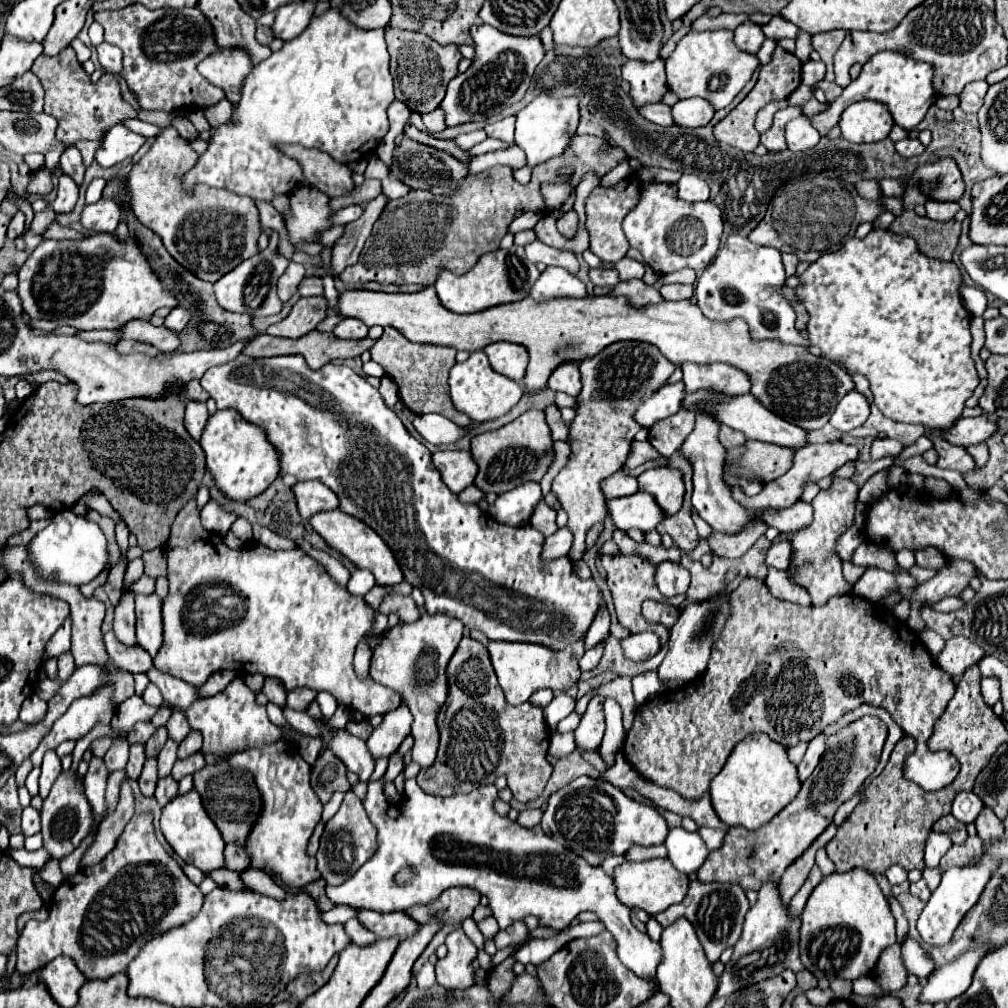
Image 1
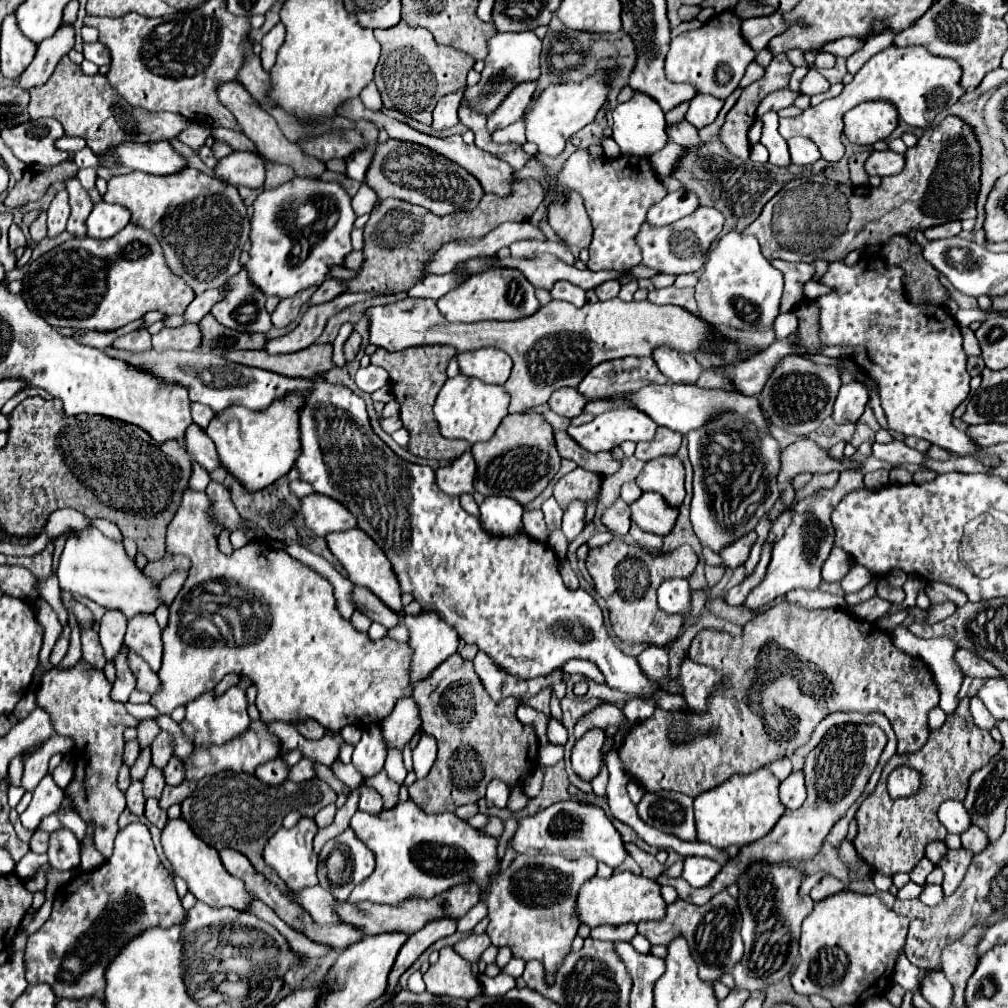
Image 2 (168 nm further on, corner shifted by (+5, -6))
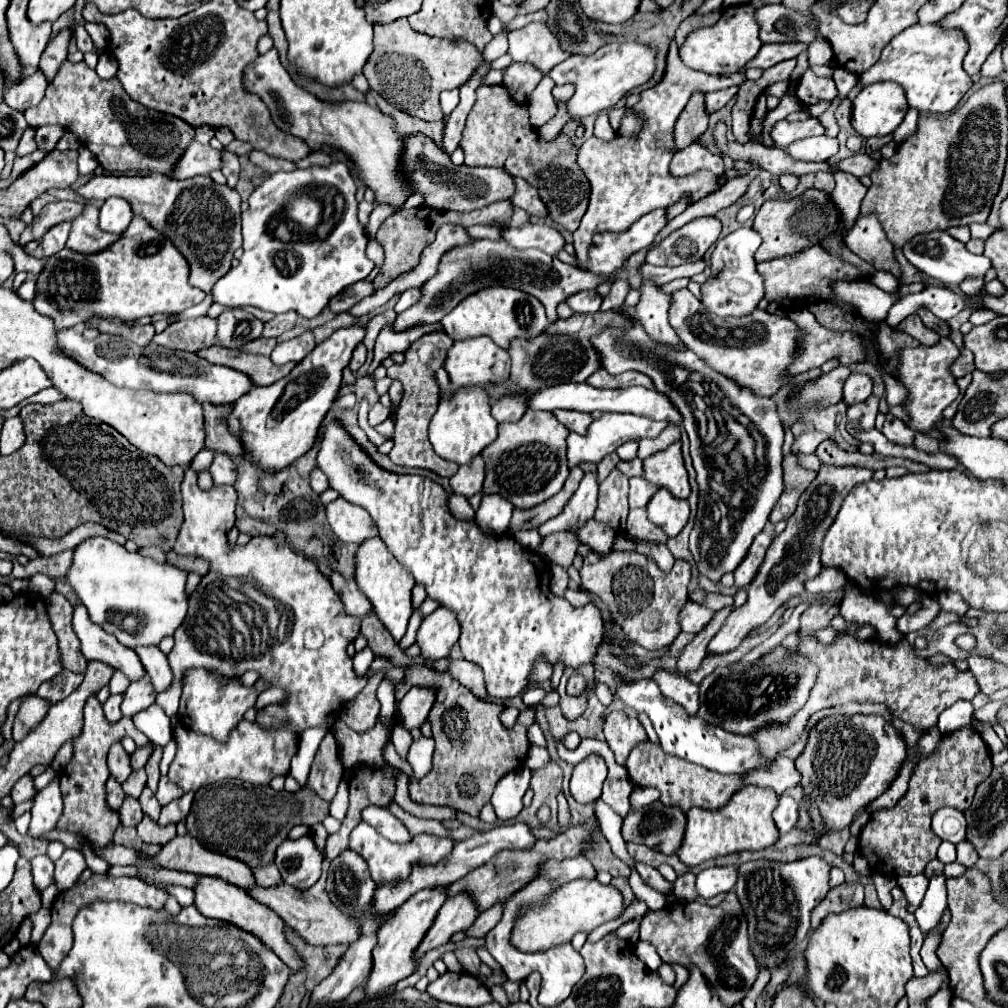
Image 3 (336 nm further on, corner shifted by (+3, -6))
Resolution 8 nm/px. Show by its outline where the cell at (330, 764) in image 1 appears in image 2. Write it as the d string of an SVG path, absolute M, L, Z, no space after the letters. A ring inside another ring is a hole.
M219 772L215 776L207 776L197 782L195 792L181 804L181 816L189 822L191 830L211 848L215 850L237 850L249 858L253 868L261 872L267 880L271 880L283 894L287 892L285 882L269 868L263 860L263 846L267 844L269 836L273 836L281 828L281 820L291 812L299 810L301 816L315 818L315 814L333 804L337 798L335 790L315 778L303 784L285 782L281 786L267 786L255 776L249 774L233 774L233 772Z

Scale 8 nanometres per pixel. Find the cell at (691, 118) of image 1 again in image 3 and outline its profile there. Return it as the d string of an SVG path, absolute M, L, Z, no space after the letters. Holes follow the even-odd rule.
M727 88L727 90L705 94L705 110L707 110L707 114L713 114L713 112L721 110L735 94L737 94L737 88Z

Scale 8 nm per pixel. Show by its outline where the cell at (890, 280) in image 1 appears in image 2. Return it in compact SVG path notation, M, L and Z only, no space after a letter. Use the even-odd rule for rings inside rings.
M861 258L855 266L845 266L843 262L833 262L829 266L829 272L821 278L821 284L833 288L835 292L817 298L817 304L821 308L821 342L825 346L853 346L853 360L855 364L875 378L879 384L879 396L881 406L889 418L889 428L905 434L905 436L917 436L923 438L947 452L951 452L957 458L973 456L987 468L995 468L1001 464L1001 460L993 454L981 454L981 446L977 446L965 430L957 430L951 422L953 410L967 398L969 394L969 380L967 374L967 354L963 350L963 338L961 332L953 320L953 316L947 312L947 318L935 316L935 308L927 304L911 304L905 298L903 290L903 270L897 266L887 266L879 260L867 260Z

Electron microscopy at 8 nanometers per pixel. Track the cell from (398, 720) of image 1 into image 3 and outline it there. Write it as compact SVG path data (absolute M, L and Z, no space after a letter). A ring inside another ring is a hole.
M413 686L399 702L397 702L397 716L399 724L405 730L419 728L431 710L431 704L435 702L435 692L429 688L417 688Z

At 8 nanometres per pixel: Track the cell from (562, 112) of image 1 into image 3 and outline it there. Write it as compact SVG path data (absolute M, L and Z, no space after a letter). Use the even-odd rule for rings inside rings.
M615 42L599 48L593 56L569 56L565 62L557 64L549 76L557 86L573 84L575 92L565 100L565 112L569 120L583 120L589 114L599 114L613 108L629 90L645 84L655 70L655 50L639 42Z

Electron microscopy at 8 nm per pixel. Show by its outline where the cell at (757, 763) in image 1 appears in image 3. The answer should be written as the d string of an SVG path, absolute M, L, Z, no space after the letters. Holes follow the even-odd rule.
M749 784L749 786L743 786L737 794L733 794L731 800L719 810L709 812L705 808L691 808L687 812L685 840L677 852L679 858L687 866L697 866L715 856L725 856L741 850L763 850L775 844L779 838L779 830L775 828L775 820L771 814L777 806L777 800L779 796L775 794L775 790Z

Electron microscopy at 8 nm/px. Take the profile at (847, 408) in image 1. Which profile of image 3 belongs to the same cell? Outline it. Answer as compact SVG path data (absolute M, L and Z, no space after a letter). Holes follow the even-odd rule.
M851 374L845 382L845 388L843 388L843 402L847 406L853 406L853 404L859 404L863 400L867 400L871 396L871 388L873 388L873 382L869 376L865 374Z

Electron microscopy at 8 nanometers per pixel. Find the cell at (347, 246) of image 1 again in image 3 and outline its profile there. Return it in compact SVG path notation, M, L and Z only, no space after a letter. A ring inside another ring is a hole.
M287 312L287 314L279 314L279 316L275 316L273 320L265 322L263 336L265 336L265 338L277 338L277 336L281 336L283 332L295 328L297 318L299 318L299 316L297 316L295 312Z

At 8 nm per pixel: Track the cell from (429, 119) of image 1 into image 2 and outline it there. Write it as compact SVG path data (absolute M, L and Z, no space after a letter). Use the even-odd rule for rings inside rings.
M463 88L463 90L457 90L457 92L453 92L453 94L445 94L445 96L437 102L437 106L435 106L435 110L433 110L433 128L435 128L435 130L443 130L443 128L455 126L455 124L459 122L459 118L457 118L457 108L459 108L459 102L461 102L461 98L463 98L463 92L465 92L465 88Z

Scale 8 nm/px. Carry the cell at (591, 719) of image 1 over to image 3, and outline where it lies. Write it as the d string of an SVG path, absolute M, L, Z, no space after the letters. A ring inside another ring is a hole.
M587 756L581 760L571 776L571 796L577 802L595 802L601 796L603 780L607 778L607 766L601 756Z

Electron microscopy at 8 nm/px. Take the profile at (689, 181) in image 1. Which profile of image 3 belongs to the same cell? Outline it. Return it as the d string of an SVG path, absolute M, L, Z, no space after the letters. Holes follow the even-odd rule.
M655 208L643 218L639 218L627 232L621 234L599 234L593 240L589 252L589 264L577 262L579 268L591 270L595 274L615 272L631 254L653 244L655 236L667 226L667 210Z

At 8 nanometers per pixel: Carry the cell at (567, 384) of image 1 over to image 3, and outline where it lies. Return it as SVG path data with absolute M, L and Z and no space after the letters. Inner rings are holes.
M555 410L553 412L557 416L557 420L561 424L565 424L571 432L577 432L577 434L583 434L587 430L587 426L593 422L591 414L587 412L571 412L571 410Z

